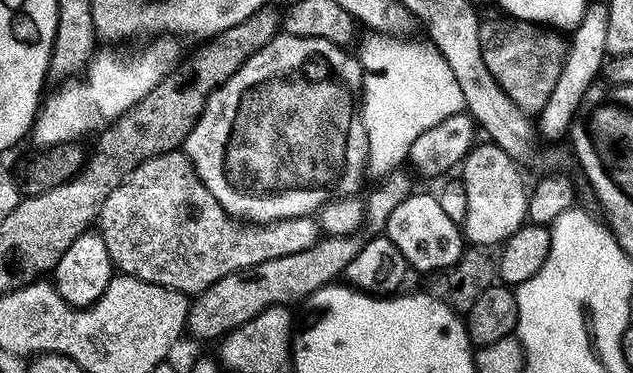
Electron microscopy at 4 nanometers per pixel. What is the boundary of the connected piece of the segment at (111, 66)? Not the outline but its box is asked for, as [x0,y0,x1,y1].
[29,38,179,149]

